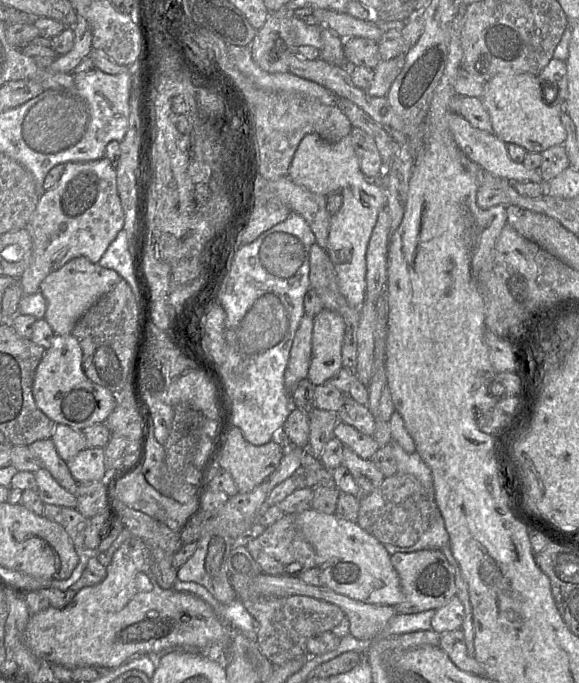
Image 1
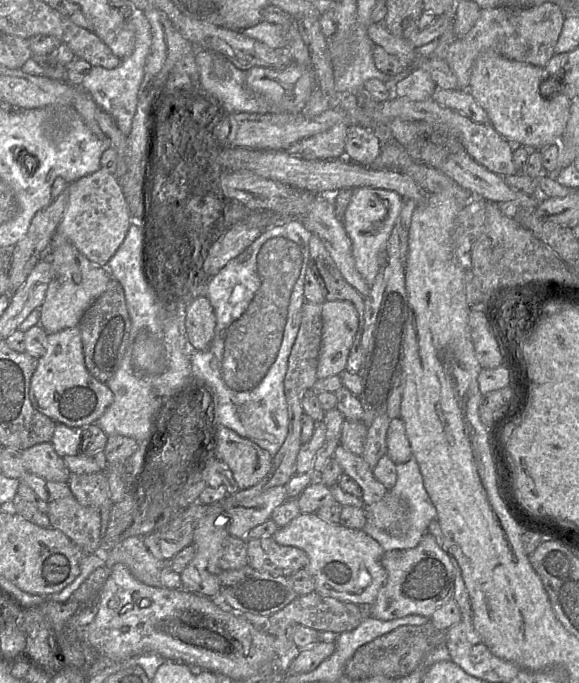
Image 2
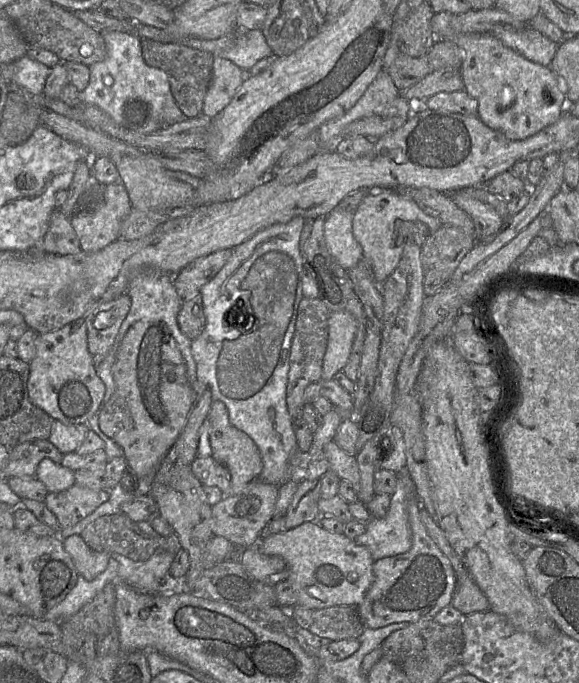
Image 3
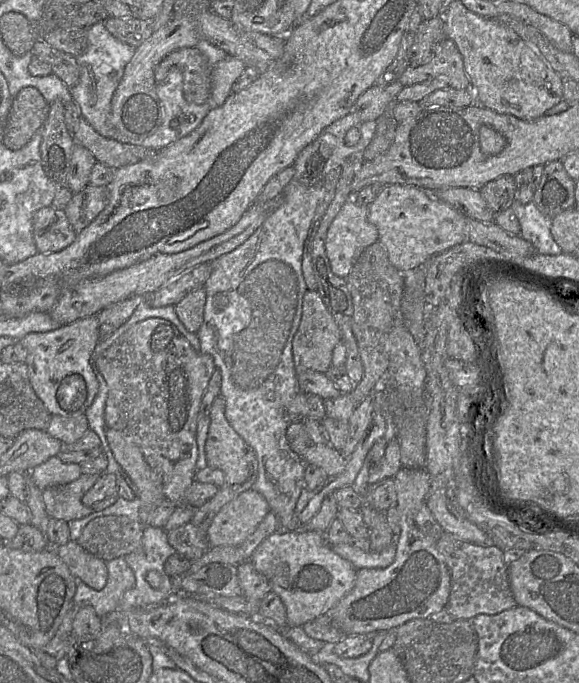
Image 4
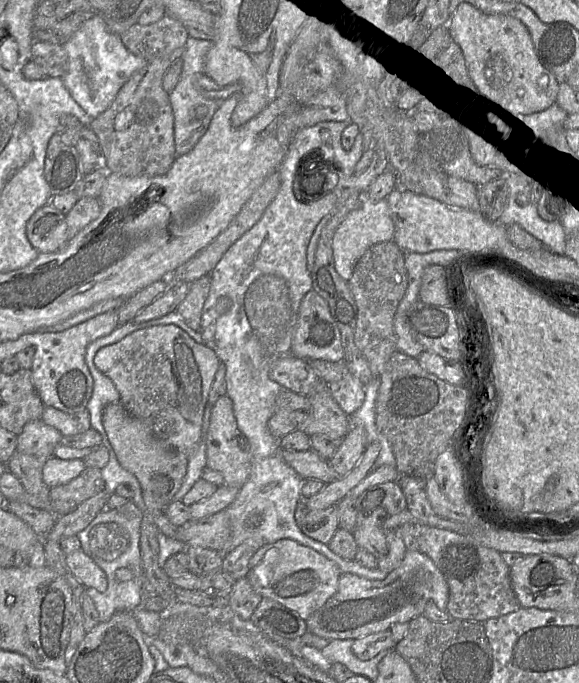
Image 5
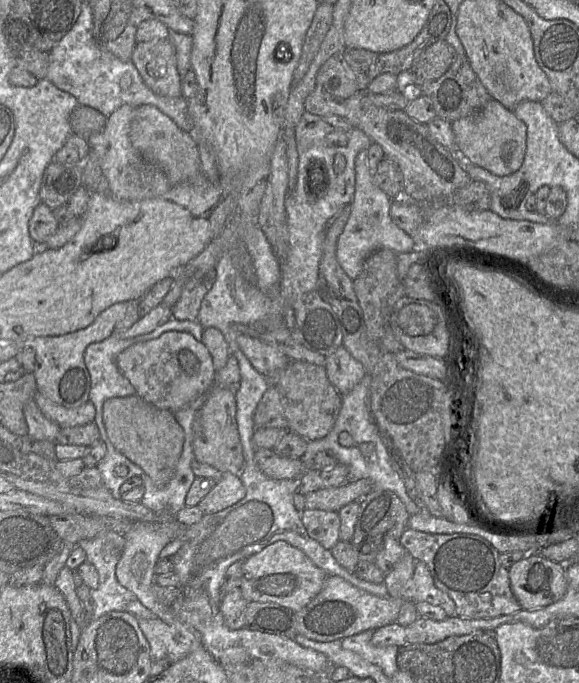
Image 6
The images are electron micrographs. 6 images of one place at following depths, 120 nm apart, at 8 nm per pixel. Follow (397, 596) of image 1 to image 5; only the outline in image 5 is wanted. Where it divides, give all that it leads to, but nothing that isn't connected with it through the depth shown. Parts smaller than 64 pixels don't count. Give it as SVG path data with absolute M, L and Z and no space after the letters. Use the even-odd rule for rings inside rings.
M280 539L256 550L249 561L246 578L262 597L277 601L307 620L335 594L341 574L333 561L314 549L291 539Z

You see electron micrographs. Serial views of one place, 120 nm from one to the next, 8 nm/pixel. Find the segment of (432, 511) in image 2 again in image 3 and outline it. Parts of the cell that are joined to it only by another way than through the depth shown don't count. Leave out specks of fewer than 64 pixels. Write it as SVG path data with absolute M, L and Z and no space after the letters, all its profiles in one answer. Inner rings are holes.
M406 466L405 471L397 473L397 475L397 486L395 492L391 495L387 514L382 518L371 517L366 524L365 532L355 540L357 544L368 548L374 561L408 552L412 546L411 530L408 522L408 505L410 498L416 496L416 488L406 470Z

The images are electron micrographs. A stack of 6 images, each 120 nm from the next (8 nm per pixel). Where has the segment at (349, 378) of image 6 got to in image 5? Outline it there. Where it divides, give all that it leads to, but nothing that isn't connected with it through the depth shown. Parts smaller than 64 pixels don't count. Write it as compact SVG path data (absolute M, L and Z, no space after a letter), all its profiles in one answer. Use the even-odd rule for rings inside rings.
M349 371L336 382L328 384L329 391L341 409L351 415L358 410L365 399L365 385Z

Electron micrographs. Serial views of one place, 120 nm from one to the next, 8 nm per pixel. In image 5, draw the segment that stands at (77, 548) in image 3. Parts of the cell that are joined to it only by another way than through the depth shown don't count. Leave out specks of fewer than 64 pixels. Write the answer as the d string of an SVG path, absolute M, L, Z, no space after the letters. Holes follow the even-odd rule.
M81 549L65 556L65 563L73 576L84 586L99 592L107 588L107 578L94 560Z

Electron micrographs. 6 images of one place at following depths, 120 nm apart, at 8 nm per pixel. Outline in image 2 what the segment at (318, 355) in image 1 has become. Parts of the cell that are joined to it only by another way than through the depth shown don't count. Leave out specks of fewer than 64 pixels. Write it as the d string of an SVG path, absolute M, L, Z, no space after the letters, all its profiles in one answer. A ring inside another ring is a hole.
M325 301L322 304L322 337L316 372L318 379L340 375L346 370L347 358L357 332L358 322L357 311L350 301Z

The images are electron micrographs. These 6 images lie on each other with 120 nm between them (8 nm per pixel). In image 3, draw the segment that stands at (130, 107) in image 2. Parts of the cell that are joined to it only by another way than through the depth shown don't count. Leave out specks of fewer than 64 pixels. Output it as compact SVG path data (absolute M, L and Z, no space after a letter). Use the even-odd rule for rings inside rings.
M105 32L101 33L101 36L106 44L107 55L104 60L89 66L89 82L86 88L79 92L79 103L99 107L122 125L127 102L134 99L142 100L151 108L153 118L159 122L158 126L147 133L152 133L163 126L173 125L187 119L172 95L166 73L147 65L145 62L142 54L141 38L137 34ZM105 75L110 75L113 78L111 86L103 83Z

